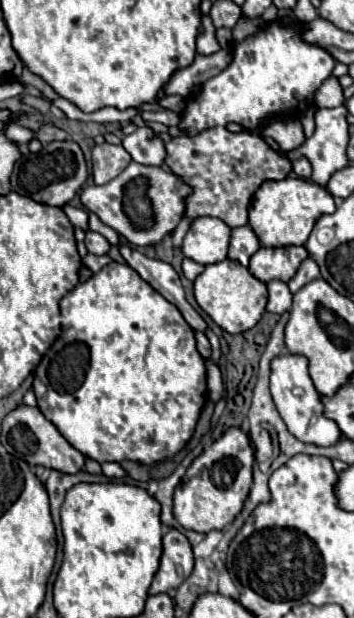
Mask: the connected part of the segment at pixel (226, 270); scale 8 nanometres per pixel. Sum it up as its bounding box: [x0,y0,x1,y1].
[195,259,267,333]

